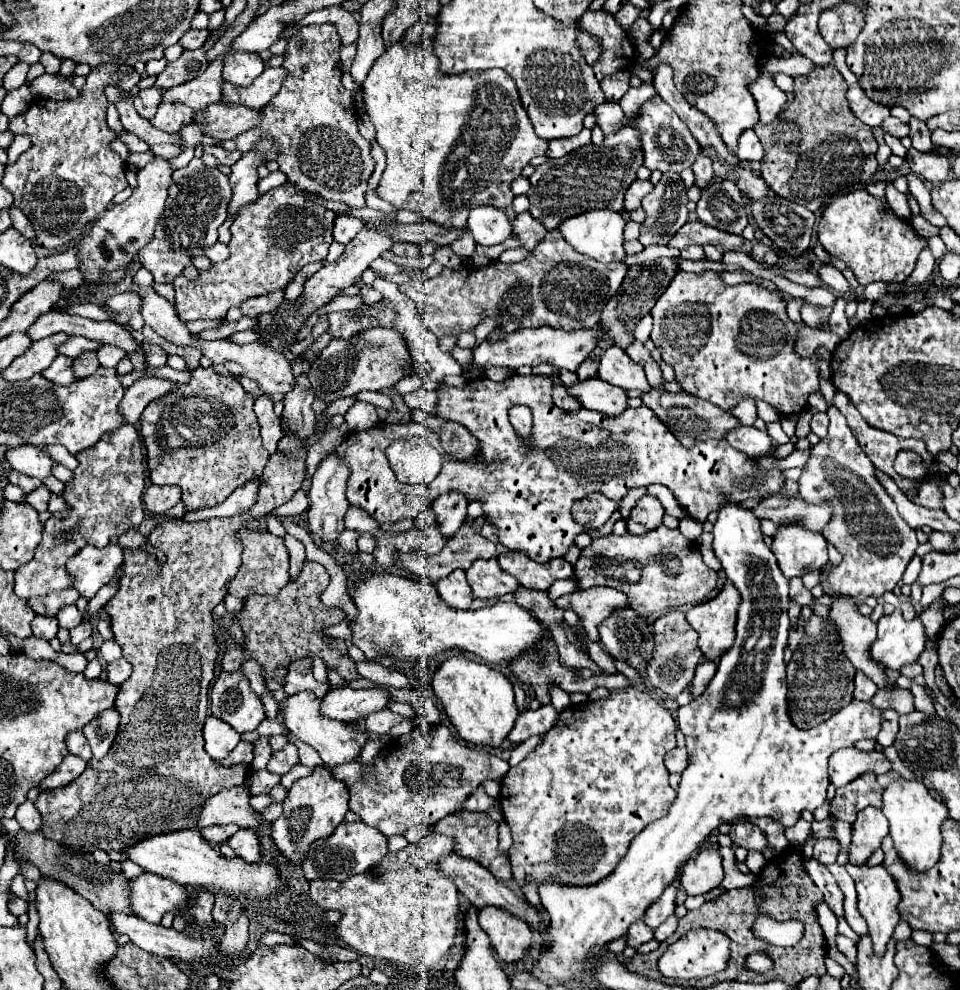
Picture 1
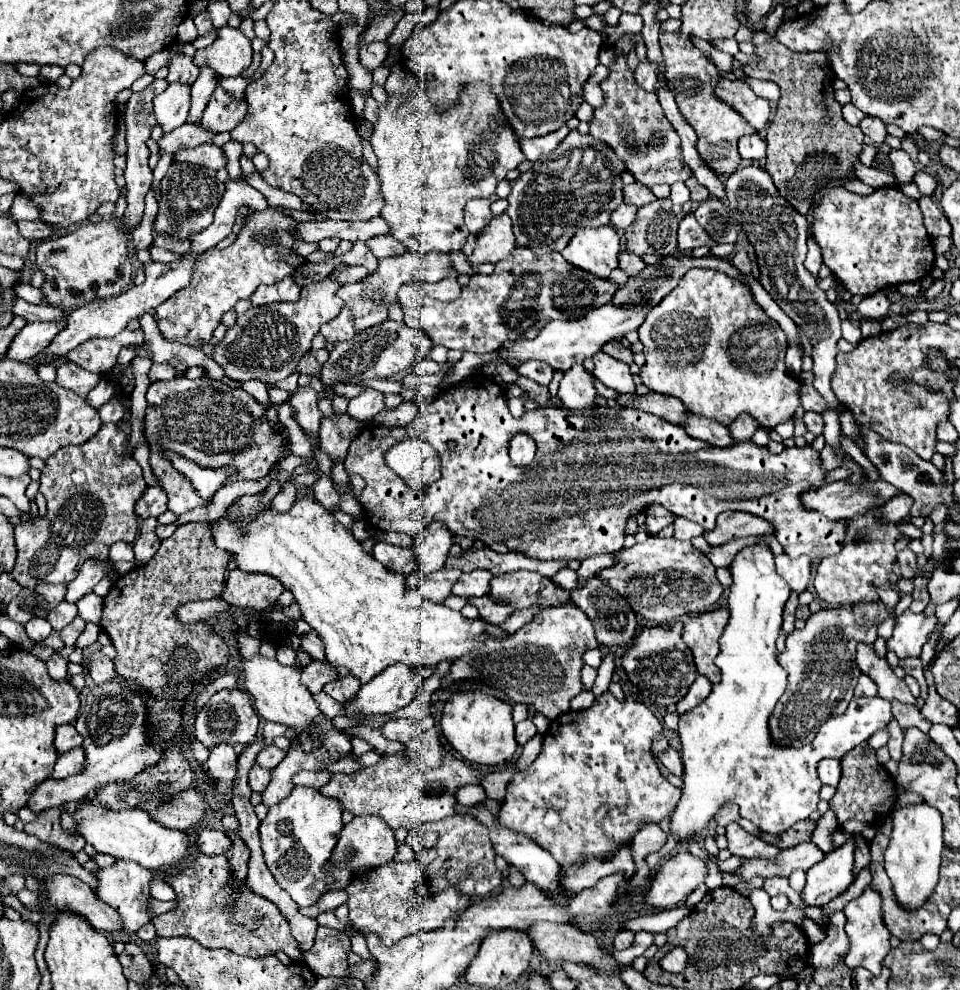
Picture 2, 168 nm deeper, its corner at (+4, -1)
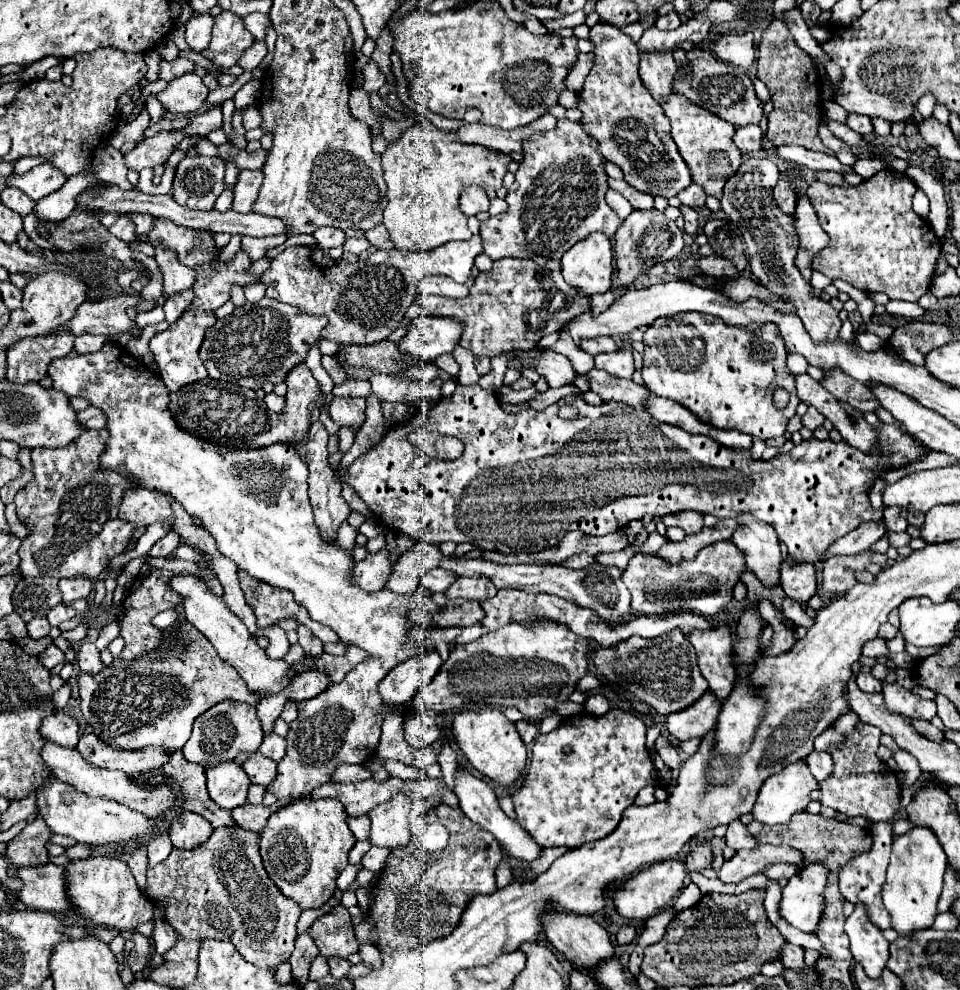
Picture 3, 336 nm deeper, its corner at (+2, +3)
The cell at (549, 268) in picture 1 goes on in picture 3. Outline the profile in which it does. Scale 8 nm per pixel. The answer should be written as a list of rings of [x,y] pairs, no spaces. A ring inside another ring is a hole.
[[[501,258],[501,260],[493,262],[491,270],[479,272],[479,276],[475,278],[475,284],[471,286],[467,298],[453,300],[453,298],[445,298],[445,296],[417,296],[417,302],[431,316],[463,320],[465,332],[463,332],[461,346],[467,348],[469,352],[473,352],[475,356],[489,356],[489,358],[493,358],[495,352],[507,352],[507,348],[511,348],[511,350],[517,350],[517,348],[531,350],[531,348],[535,348],[545,334],[561,330],[567,322],[577,318],[579,314],[583,314],[587,310],[589,298],[579,296],[575,292],[575,288],[571,288],[563,280],[561,264],[555,264],[555,260],[549,260],[545,266],[537,266],[531,260]]]

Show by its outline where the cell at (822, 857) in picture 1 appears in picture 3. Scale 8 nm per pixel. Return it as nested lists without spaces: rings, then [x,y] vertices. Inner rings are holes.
[[[759,844],[757,848],[749,850],[737,850],[737,854],[727,860],[721,870],[717,872],[717,878],[721,882],[741,882],[747,876],[759,874],[769,864],[801,864],[803,856],[789,846],[771,846],[771,844]]]

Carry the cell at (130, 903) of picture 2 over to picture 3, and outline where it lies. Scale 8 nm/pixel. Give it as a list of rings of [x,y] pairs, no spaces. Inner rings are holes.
[[[89,856],[83,860],[71,860],[65,866],[65,872],[67,872],[65,892],[69,904],[81,918],[91,920],[93,924],[99,926],[117,928],[119,932],[135,930],[137,924],[153,920],[153,904],[143,896],[131,870],[121,860],[107,856],[101,858]]]

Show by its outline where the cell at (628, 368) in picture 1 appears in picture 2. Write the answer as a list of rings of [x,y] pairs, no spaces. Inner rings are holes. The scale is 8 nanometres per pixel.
[[[597,352],[593,356],[593,362],[595,362],[593,376],[597,376],[597,380],[601,380],[605,386],[621,394],[637,394],[633,374],[629,372],[629,366],[625,362],[615,360],[605,352]]]

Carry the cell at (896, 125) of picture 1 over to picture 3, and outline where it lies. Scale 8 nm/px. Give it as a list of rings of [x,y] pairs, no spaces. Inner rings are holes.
[[[849,114],[845,120],[845,126],[849,126],[853,132],[861,134],[863,138],[871,138],[873,136],[873,128],[871,128],[871,120],[867,116],[861,114]]]

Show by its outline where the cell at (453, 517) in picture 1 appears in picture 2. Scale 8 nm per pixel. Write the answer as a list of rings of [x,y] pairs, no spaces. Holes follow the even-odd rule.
[[[441,520],[431,522],[421,534],[417,534],[413,542],[417,568],[413,570],[413,574],[407,576],[409,586],[411,588],[419,586],[425,580],[423,576],[429,576],[431,572],[443,568],[451,546],[453,546],[453,532]]]

